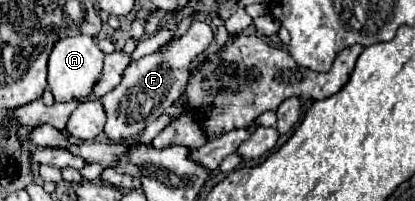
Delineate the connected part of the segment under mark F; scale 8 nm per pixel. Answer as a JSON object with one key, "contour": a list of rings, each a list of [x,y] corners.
{"contour":[[[192,22],[186,36],[172,42],[170,46],[162,46],[158,52],[154,52],[150,56],[144,56],[144,58],[132,62],[124,70],[122,82],[112,92],[102,96],[102,106],[104,106],[106,118],[108,118],[106,126],[104,126],[104,136],[114,144],[130,142],[148,124],[152,124],[156,118],[160,118],[164,114],[164,110],[168,106],[172,106],[176,102],[176,98],[180,96],[180,92],[184,90],[186,78],[190,76],[192,60],[208,48],[212,38],[214,38],[214,32],[206,22]]]}

